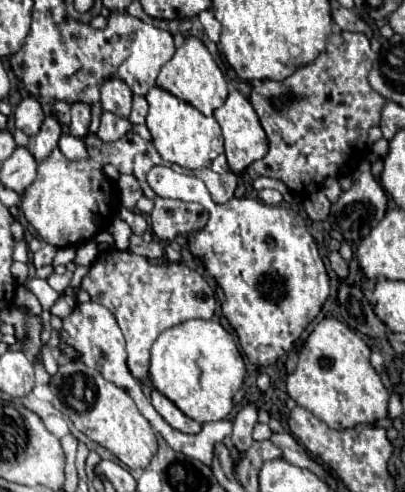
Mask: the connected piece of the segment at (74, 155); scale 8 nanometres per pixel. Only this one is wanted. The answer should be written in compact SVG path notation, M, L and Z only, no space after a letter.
M64 133L64 135L60 137L58 147L60 147L60 151L62 151L62 153L64 153L68 159L78 161L78 159L86 159L86 157L88 157L84 141L82 141L80 137L70 135L70 133Z

